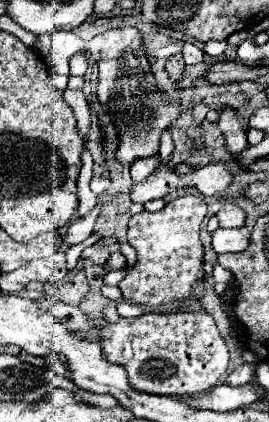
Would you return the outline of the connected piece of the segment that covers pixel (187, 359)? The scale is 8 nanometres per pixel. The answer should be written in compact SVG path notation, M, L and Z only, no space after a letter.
M144 313L118 323L104 323L100 331L102 351L110 363L122 365L130 385L154 395L190 397L212 389L226 373L228 347L214 319L206 313Z

